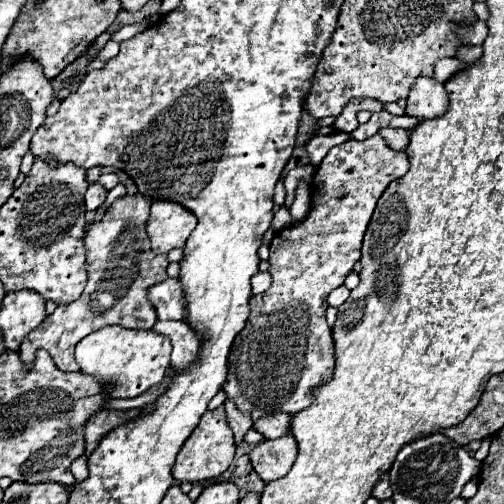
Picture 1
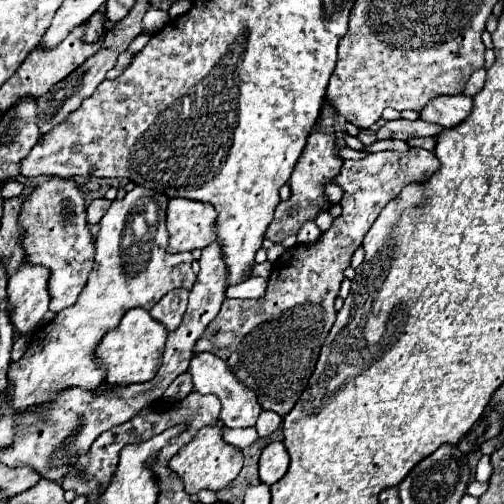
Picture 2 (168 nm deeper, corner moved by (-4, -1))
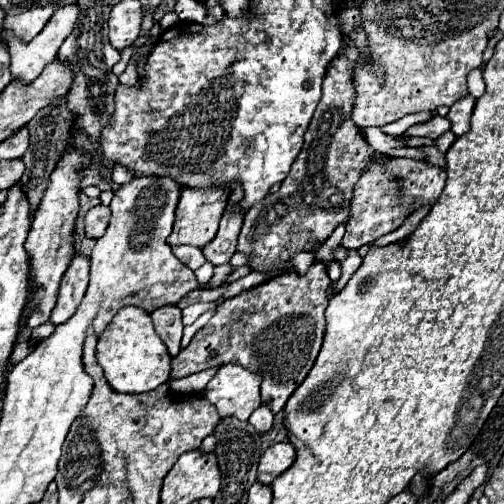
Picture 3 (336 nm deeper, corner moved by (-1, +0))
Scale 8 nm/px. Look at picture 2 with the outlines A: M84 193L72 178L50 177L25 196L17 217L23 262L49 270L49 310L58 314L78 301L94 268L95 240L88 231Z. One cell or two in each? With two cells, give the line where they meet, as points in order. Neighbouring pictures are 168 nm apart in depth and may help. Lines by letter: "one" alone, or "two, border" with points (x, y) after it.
A: one

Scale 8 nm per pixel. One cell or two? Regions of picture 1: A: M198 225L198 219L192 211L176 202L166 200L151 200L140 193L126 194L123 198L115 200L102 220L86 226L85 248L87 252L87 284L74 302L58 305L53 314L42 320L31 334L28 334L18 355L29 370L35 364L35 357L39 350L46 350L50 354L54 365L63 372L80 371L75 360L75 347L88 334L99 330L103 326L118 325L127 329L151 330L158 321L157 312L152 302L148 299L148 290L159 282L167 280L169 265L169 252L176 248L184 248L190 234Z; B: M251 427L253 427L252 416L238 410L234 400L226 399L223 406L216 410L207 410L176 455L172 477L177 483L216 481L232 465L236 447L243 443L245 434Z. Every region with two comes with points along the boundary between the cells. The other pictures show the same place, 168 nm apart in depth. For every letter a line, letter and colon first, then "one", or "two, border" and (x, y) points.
A: two, border (153, 201), (145, 227), (151, 250), (154, 253), (168, 253)
B: two, border (223, 405), (227, 426), (237, 444)

